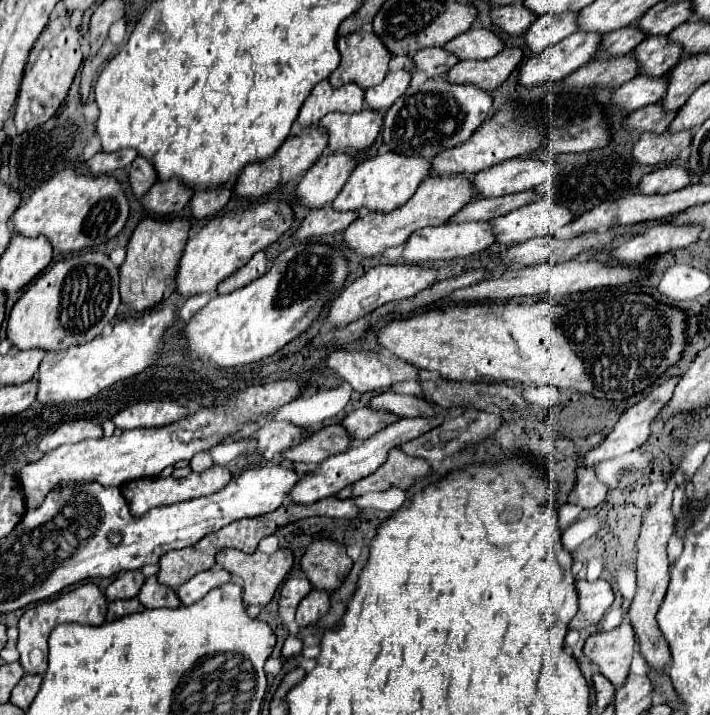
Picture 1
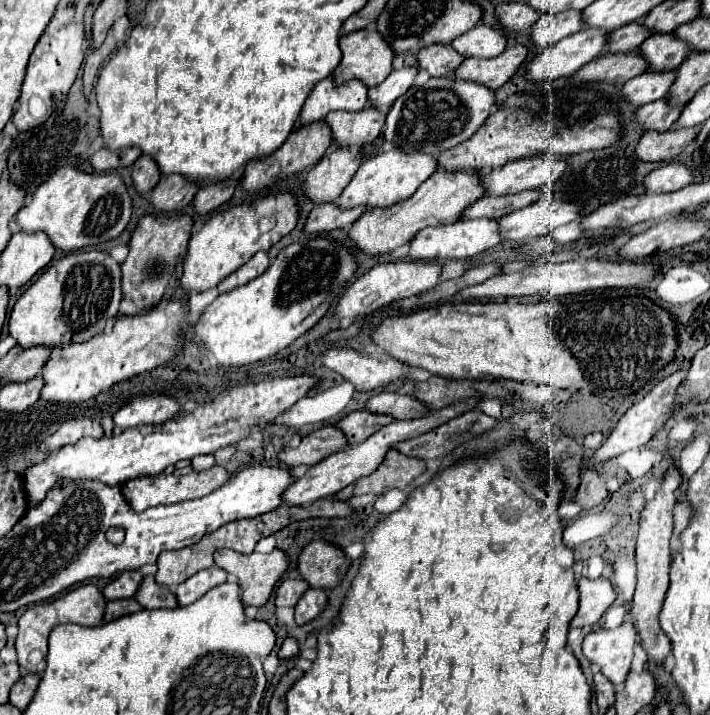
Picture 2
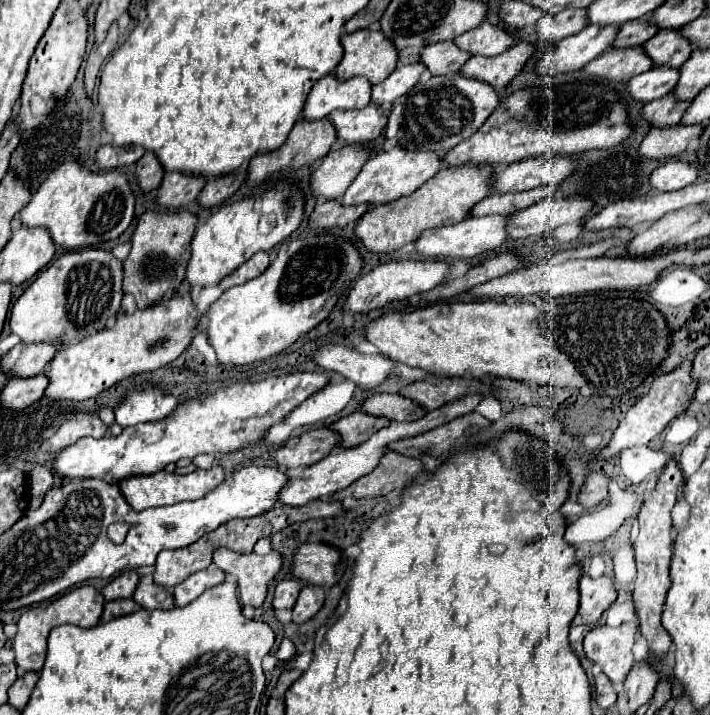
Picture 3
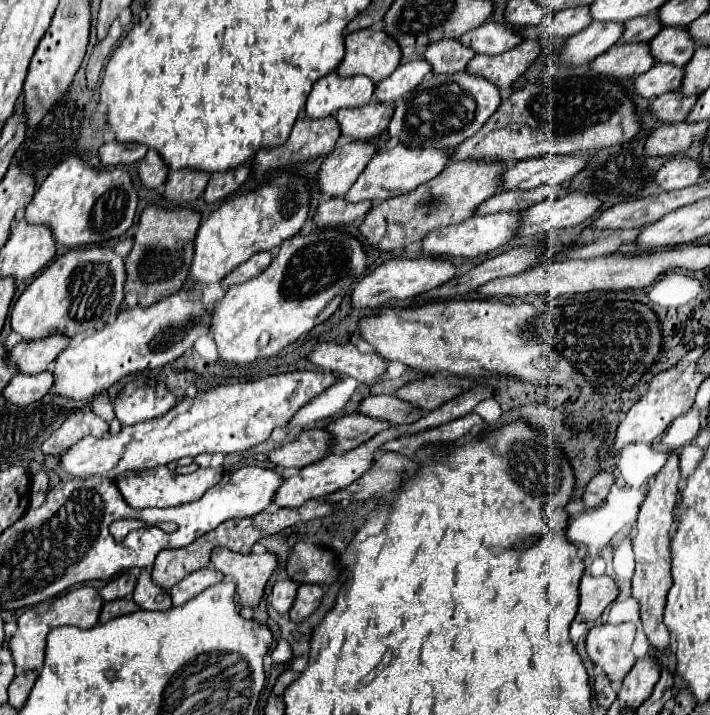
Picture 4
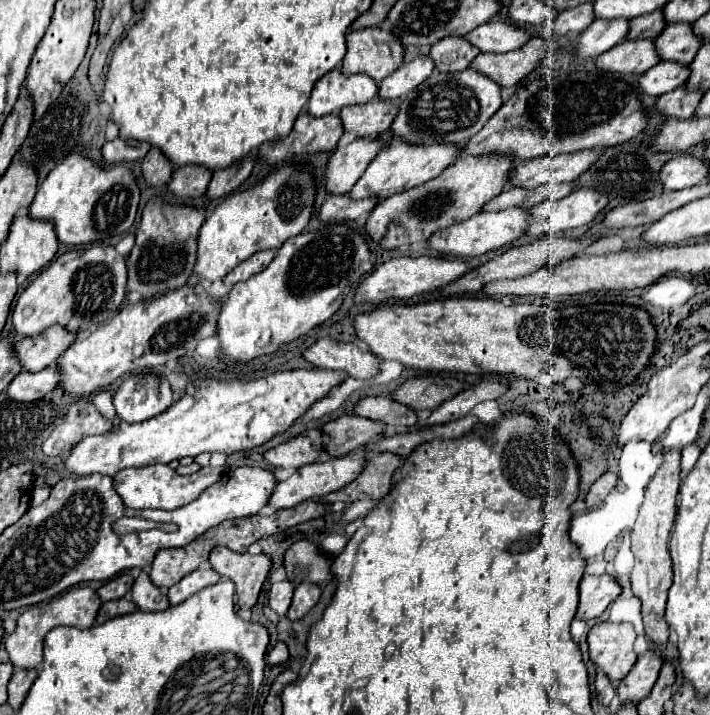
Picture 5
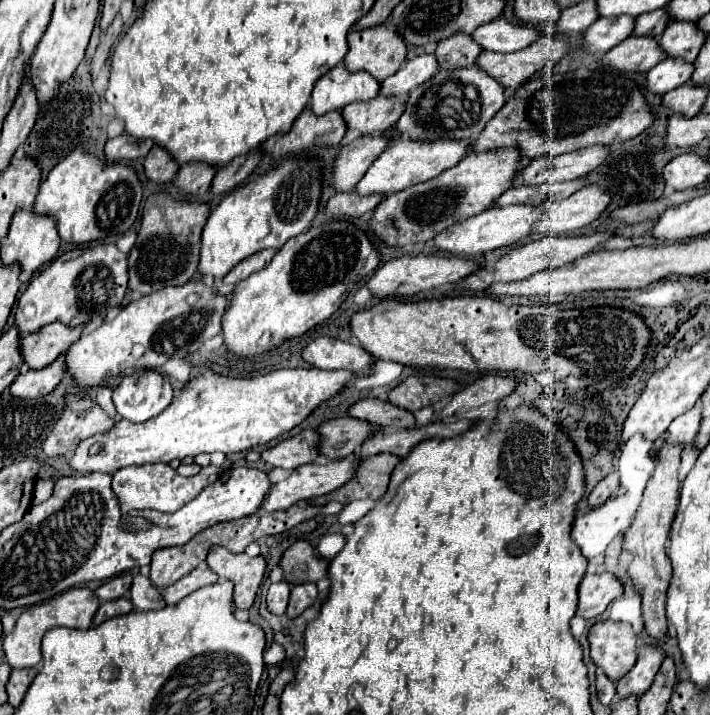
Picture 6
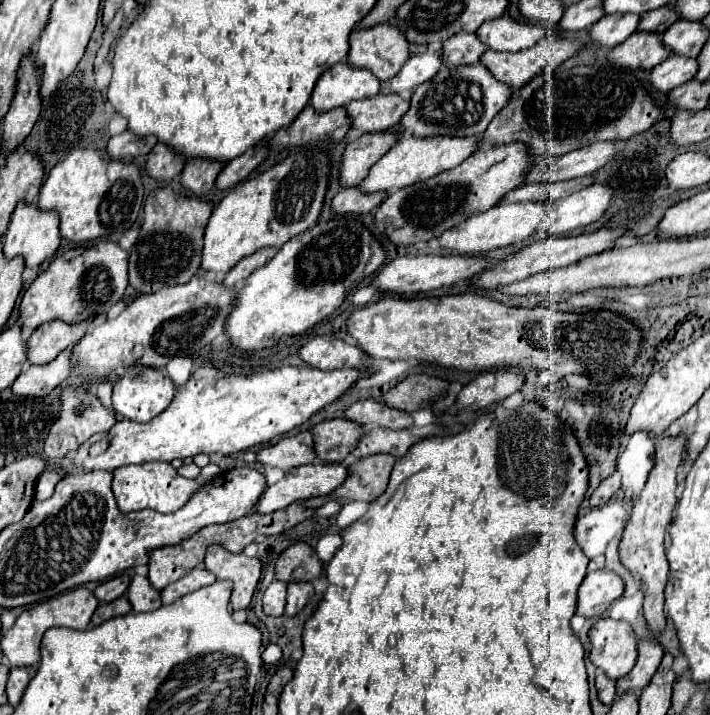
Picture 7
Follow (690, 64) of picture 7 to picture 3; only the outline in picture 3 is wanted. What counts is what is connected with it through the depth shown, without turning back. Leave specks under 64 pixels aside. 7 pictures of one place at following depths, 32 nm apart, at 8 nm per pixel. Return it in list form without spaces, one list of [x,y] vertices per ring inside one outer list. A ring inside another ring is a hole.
[[[652,68],[640,76],[634,76],[626,84],[626,92],[636,102],[652,102],[652,100],[658,100],[658,98],[666,96],[668,92],[672,92],[672,88],[676,86],[676,80],[678,80],[678,70]]]

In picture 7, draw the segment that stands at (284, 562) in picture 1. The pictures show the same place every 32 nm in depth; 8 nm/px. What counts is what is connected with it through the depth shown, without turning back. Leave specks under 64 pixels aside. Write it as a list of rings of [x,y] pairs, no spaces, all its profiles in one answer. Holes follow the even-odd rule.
[[[212,544],[204,558],[206,568],[216,574],[218,580],[232,580],[232,608],[244,610],[250,606],[254,590],[262,578],[262,560],[248,558],[246,554],[232,554],[226,548]]]

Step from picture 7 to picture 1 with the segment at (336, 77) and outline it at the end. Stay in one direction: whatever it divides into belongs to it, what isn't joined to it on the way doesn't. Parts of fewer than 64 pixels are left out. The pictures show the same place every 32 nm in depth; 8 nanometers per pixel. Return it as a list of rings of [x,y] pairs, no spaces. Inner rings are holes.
[[[322,80],[316,84],[316,88],[310,92],[308,100],[302,104],[298,122],[302,126],[312,126],[320,118],[324,118],[330,112],[342,112],[342,114],[356,114],[364,108],[364,90],[356,84],[344,84],[338,90],[330,88],[328,80]]]

